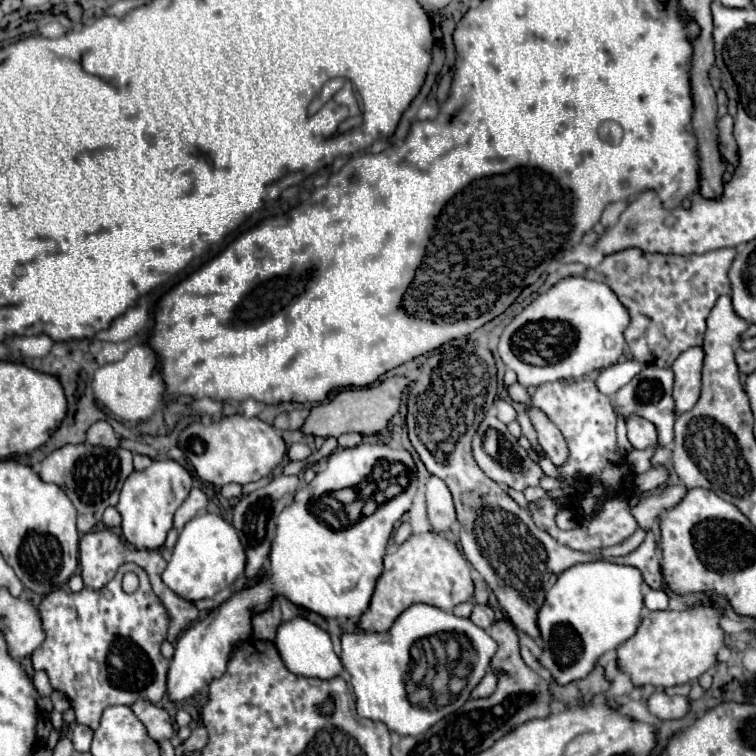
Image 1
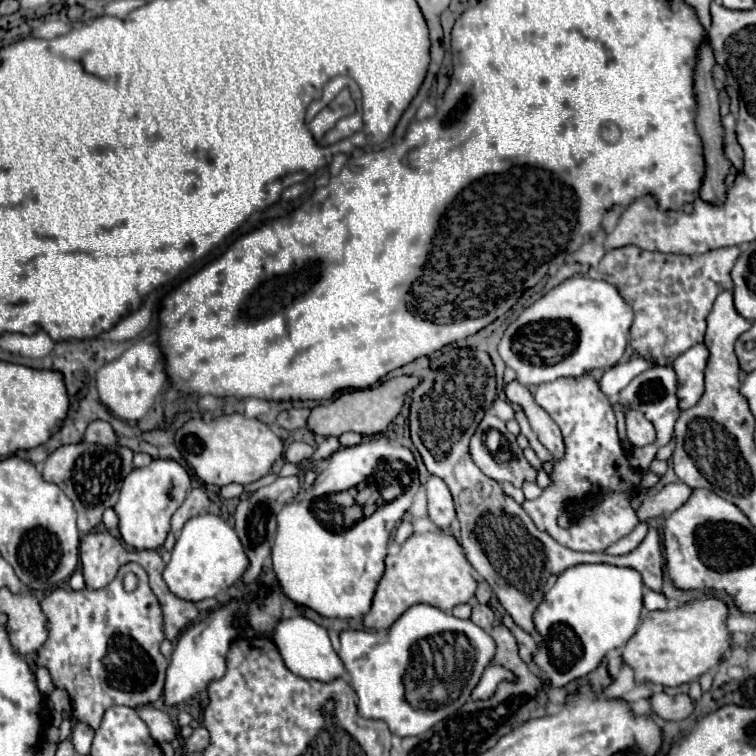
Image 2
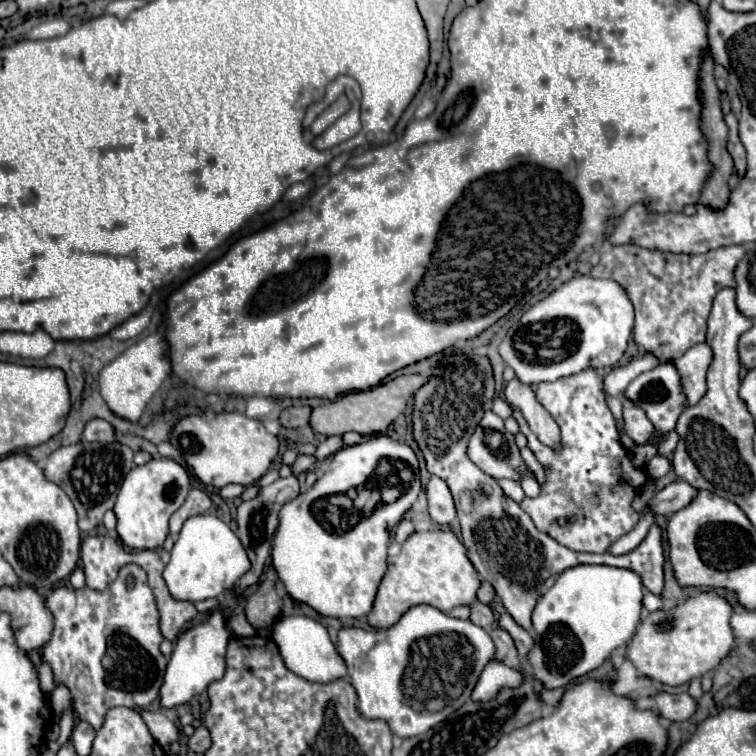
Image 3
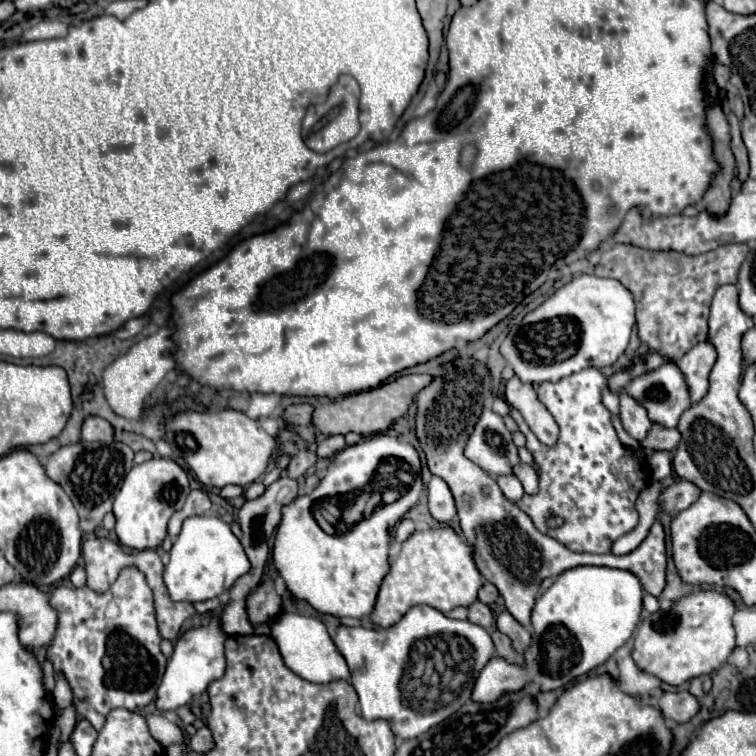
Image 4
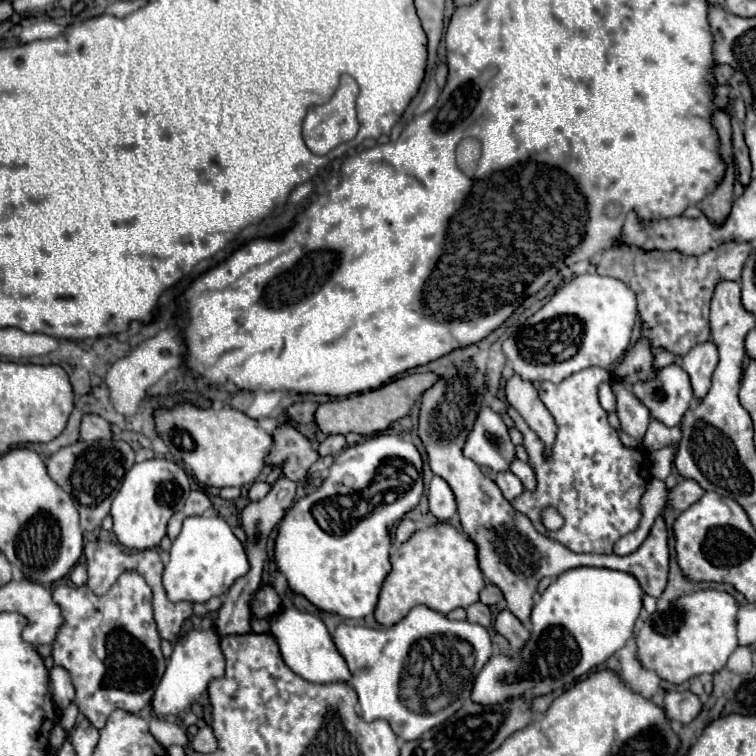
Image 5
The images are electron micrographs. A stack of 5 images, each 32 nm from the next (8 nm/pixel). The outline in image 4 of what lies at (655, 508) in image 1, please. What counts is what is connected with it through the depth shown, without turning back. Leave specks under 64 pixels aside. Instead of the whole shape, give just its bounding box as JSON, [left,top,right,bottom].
[658,480,702,514]

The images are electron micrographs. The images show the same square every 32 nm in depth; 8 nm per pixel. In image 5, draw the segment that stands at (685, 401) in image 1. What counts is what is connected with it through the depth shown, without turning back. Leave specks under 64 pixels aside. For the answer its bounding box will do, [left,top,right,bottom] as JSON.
[680,340,718,400]

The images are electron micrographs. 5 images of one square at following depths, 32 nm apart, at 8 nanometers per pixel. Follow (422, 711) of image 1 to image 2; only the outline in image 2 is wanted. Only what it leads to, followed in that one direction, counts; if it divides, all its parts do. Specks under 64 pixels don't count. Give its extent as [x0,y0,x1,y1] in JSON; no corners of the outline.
[340,604,496,736]

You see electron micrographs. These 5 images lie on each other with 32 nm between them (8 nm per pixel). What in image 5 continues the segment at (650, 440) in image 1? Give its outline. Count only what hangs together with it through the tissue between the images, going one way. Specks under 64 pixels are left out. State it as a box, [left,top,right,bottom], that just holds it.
[612,384,650,440]

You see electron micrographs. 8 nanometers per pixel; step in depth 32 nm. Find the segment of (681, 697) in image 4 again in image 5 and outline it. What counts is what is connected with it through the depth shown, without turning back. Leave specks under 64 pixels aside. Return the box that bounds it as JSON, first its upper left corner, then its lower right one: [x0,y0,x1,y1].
[662,692,702,724]

